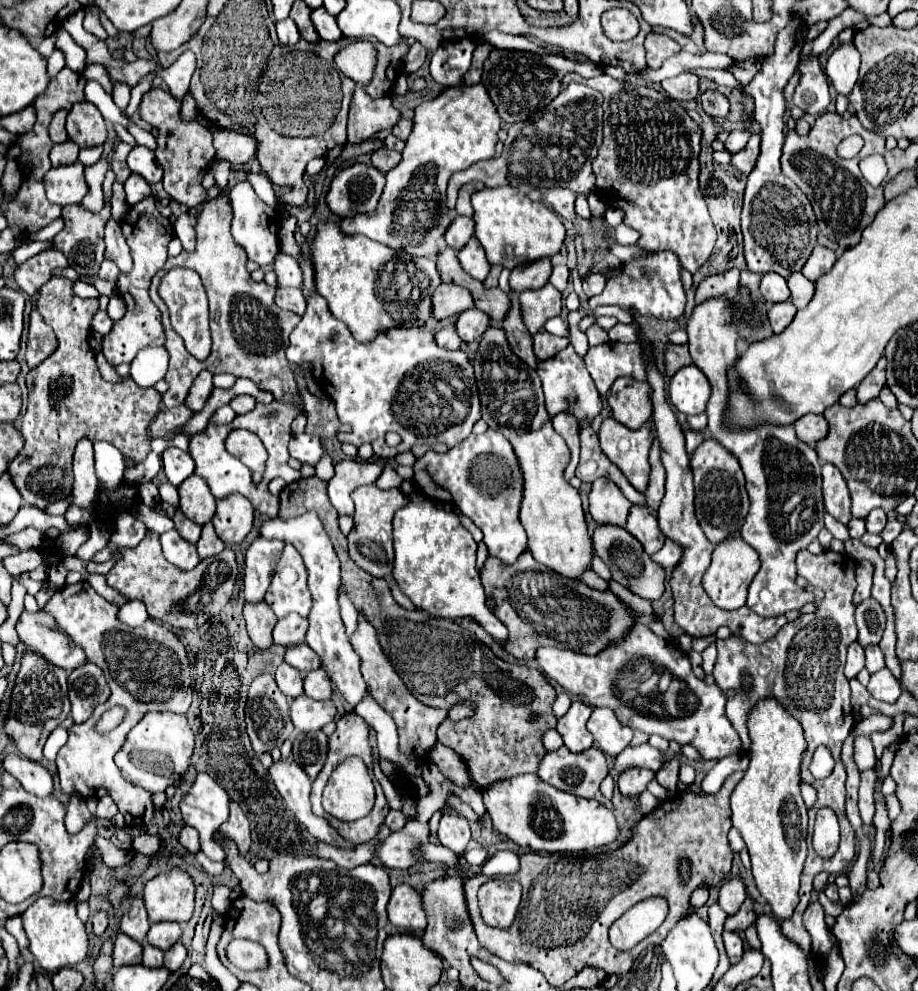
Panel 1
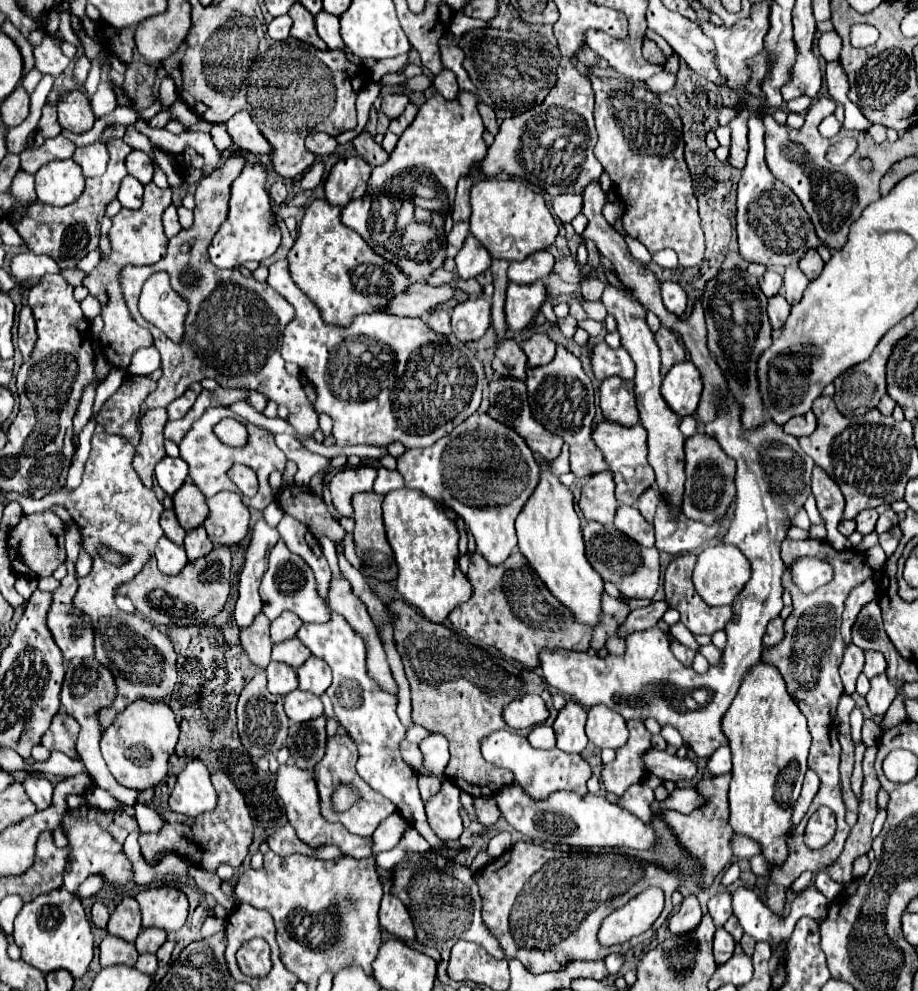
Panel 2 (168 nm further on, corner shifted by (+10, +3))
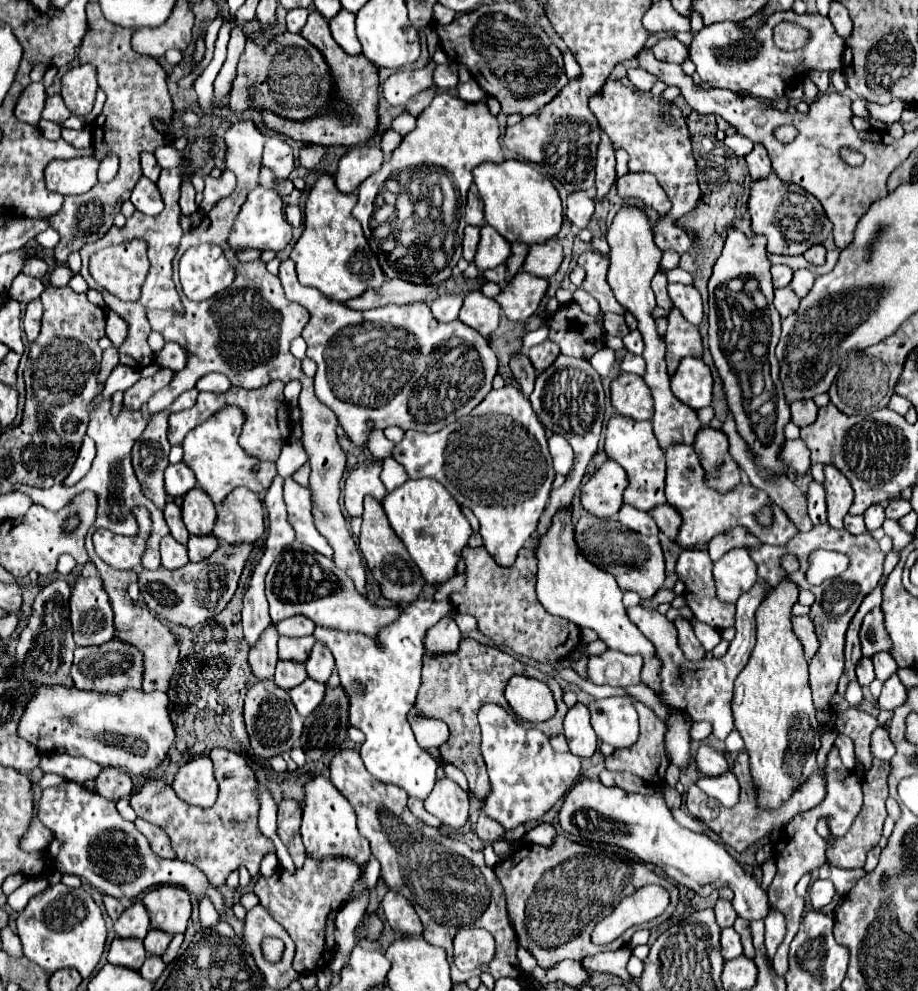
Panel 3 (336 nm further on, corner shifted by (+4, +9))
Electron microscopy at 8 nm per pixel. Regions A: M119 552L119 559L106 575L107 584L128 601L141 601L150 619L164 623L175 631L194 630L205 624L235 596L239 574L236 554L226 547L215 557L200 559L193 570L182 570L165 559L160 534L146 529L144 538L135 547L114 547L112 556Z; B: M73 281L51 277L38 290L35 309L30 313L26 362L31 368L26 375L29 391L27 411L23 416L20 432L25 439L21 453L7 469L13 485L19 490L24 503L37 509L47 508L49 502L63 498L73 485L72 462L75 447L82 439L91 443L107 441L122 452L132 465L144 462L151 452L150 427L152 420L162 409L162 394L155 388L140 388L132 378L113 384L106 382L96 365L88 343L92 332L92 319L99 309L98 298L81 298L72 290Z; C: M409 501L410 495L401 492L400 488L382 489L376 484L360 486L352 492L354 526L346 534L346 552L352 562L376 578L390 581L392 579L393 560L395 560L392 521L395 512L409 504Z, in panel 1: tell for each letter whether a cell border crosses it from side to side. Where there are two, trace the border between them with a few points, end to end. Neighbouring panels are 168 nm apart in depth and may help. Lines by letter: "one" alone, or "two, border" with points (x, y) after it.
A: one
B: two, border (35, 307), (54, 333), (57, 345), (45, 359), (31, 369)
C: one

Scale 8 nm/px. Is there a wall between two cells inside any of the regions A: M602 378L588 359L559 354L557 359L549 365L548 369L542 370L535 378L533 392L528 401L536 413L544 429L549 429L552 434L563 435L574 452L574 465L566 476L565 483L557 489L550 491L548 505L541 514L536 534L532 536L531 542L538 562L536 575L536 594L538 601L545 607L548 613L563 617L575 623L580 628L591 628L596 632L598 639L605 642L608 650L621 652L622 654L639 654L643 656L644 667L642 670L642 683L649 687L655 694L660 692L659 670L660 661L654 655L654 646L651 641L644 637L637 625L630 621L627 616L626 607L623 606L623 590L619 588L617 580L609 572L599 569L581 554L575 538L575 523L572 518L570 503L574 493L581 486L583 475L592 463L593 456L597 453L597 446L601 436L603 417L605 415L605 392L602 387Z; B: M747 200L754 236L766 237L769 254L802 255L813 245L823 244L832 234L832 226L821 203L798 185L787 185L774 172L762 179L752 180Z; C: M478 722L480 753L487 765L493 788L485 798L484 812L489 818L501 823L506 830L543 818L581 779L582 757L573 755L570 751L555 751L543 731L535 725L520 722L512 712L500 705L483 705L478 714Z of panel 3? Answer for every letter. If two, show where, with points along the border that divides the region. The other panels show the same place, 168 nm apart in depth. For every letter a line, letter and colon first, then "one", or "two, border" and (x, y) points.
A: two, border (569, 506), (559, 508), (549, 518), (548, 526), (537, 537), (535, 550)
B: one
C: one

